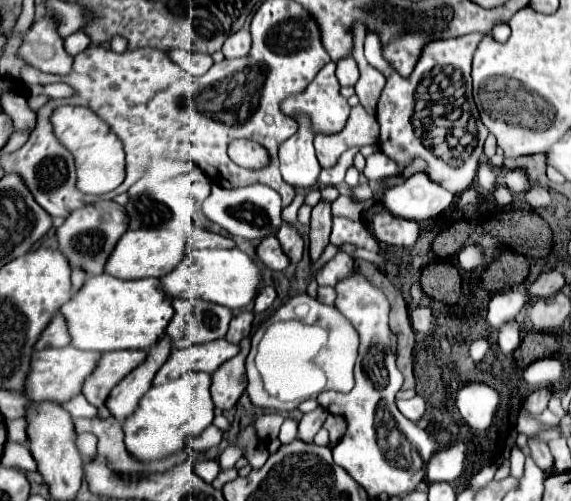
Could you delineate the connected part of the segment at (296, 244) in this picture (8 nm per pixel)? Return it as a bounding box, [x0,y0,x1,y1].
[276,223,304,263]

